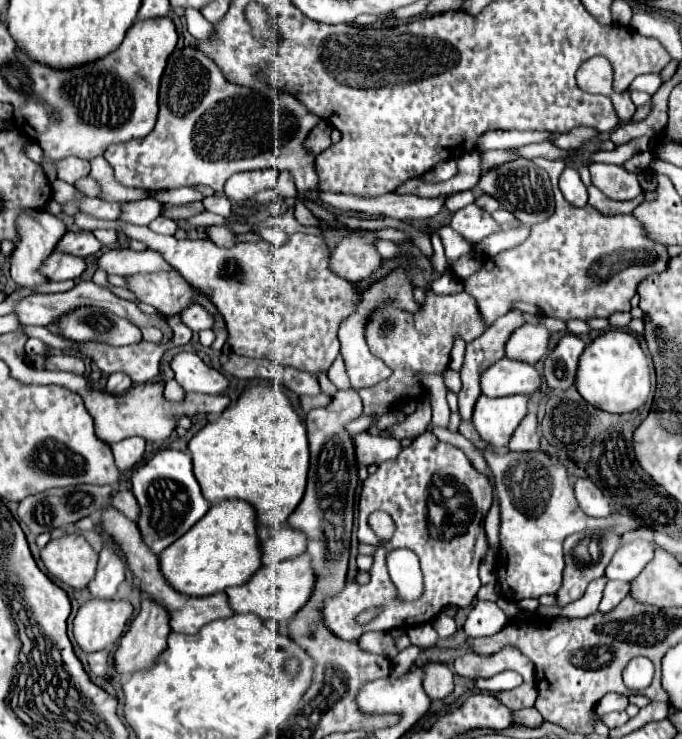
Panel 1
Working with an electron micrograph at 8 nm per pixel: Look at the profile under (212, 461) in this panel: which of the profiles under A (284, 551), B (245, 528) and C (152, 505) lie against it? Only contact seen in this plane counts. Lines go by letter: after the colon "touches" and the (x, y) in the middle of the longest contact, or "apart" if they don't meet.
A: touches (278, 525)
B: touches (242, 500)
C: touches (196, 477)

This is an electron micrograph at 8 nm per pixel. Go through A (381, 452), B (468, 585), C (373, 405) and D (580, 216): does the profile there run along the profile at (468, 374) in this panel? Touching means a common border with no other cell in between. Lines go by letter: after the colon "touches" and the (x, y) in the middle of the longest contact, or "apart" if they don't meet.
A: apart
B: apart
C: touches (479, 336)
D: touches (501, 316)

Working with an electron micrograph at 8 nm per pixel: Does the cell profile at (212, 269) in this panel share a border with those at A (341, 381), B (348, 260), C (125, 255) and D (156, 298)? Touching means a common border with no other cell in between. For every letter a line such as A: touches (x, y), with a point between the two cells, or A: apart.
A: touches (332, 363)
B: touches (336, 273)
C: touches (161, 256)
D: touches (183, 277)

